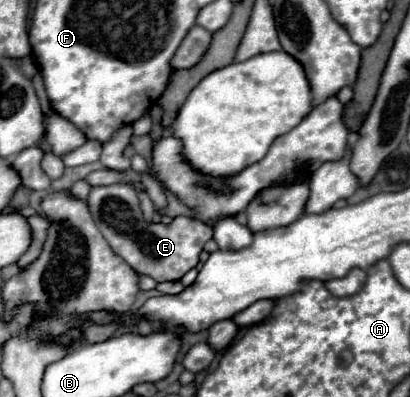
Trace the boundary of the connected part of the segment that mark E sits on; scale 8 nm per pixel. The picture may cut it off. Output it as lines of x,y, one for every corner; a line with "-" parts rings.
119,183
93,187
87,203
91,205
91,215
111,249
123,257
139,275
149,275
157,283
179,281
187,271
197,267
203,245
213,237
213,227
193,217
179,215
169,225
145,221
137,191
131,185

